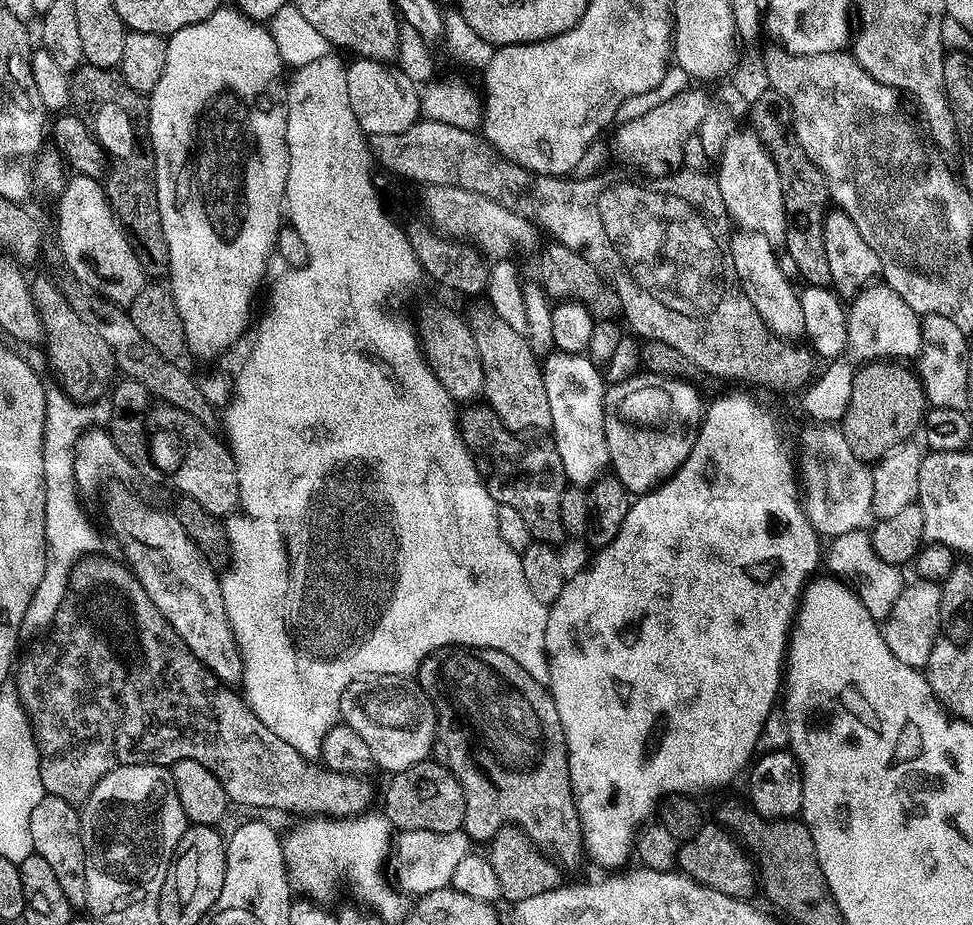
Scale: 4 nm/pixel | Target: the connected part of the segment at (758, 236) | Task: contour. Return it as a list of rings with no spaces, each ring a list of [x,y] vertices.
[[[737,229],[729,237],[728,249],[736,280],[748,301],[773,333],[783,339],[801,337],[804,333],[804,319],[799,293],[778,266],[778,254],[773,241],[760,232],[751,229]]]

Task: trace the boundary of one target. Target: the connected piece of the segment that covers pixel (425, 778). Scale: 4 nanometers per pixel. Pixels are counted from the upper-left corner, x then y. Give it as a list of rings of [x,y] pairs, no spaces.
[[[425,762],[422,764],[415,764],[406,770],[395,773],[391,777],[392,780],[388,784],[388,789],[383,789],[382,804],[384,800],[384,809],[382,815],[393,829],[400,832],[408,831],[434,831],[438,834],[448,835],[451,832],[458,832],[463,829],[464,815],[466,814],[466,802],[462,794],[460,783],[454,779],[449,769],[445,768],[441,763]]]

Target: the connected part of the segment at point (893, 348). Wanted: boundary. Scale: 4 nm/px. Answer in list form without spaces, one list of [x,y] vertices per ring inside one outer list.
[[[858,298],[851,303],[853,306],[846,314],[847,342],[844,351],[825,367],[832,372],[832,380],[836,380],[840,372],[848,372],[848,376],[844,376],[844,384],[848,384],[850,394],[857,370],[865,365],[885,359],[907,360],[906,358],[917,357],[920,353],[923,325],[919,315],[908,304],[899,301],[892,306],[882,298],[877,301],[864,299]]]

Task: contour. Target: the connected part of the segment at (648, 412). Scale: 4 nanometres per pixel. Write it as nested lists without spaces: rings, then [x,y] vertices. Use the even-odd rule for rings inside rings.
[[[644,372],[607,387],[602,423],[609,465],[631,495],[644,495],[664,483],[693,449],[703,420],[704,401],[692,385],[680,379]]]

